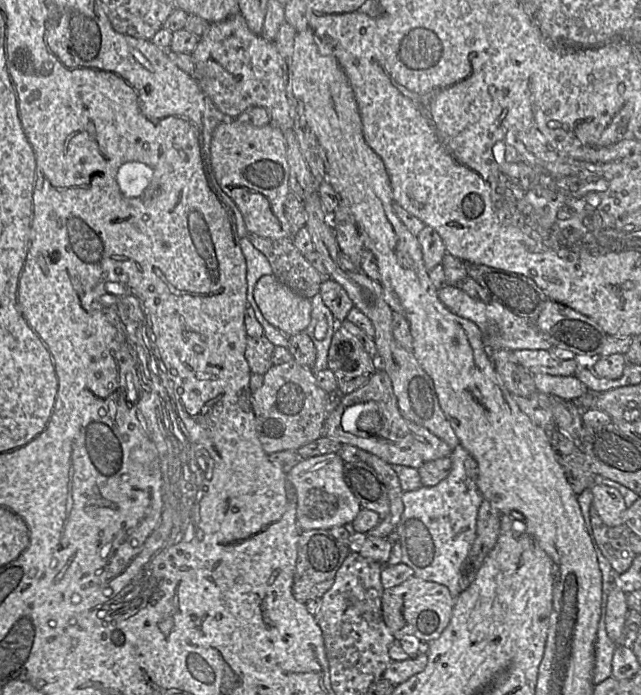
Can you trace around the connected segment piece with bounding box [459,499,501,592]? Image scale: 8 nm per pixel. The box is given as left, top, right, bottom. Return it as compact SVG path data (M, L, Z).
M484 499L478 509L476 537L461 565L460 590L465 590L476 578L486 557L494 548L501 525L501 514L492 503Z

